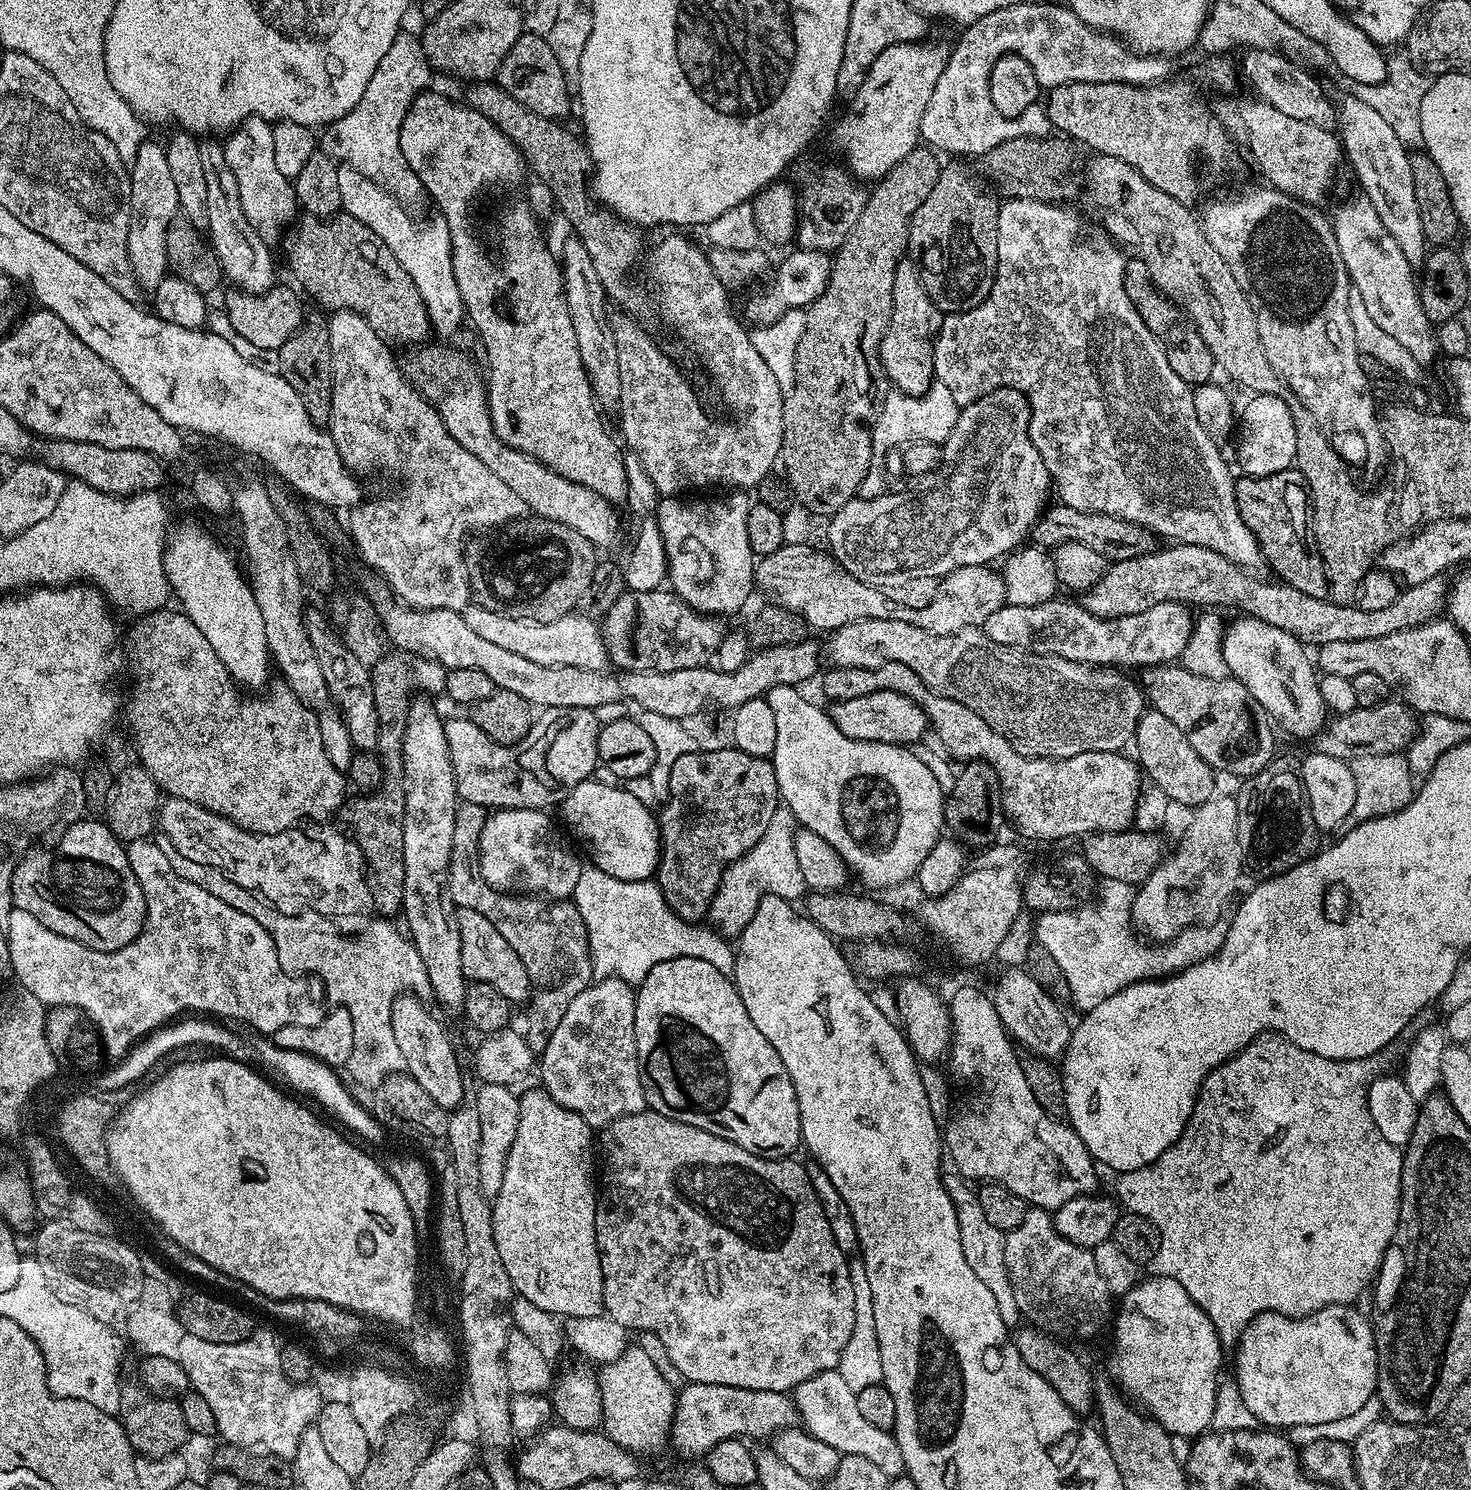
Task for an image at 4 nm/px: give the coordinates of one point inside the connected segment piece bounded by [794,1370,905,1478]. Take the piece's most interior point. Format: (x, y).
(827, 1408)

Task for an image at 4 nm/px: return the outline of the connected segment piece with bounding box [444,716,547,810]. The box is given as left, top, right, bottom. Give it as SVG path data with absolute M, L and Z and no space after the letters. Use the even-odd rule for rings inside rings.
M456 716L453 720L450 718L444 720L444 733L446 742L450 746L450 758L454 766L456 775L456 795L461 801L469 800L472 804L481 804L487 810L499 810L501 808L538 808L543 809L547 805L547 800L536 792L540 784L532 782L522 782L514 774L514 762L508 762L508 746L495 744L487 734L485 734L471 718L464 720Z

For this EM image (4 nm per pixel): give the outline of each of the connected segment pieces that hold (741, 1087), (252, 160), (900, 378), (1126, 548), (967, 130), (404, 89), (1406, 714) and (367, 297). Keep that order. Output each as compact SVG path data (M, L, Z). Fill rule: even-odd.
M682 957L670 958L666 962L658 962L646 974L646 978L635 989L636 1009L634 1010L634 1034L636 1035L636 1053L642 1061L642 1076L644 1079L644 1102L651 1111L661 1112L663 1116L674 1118L678 1122L686 1122L690 1126L698 1126L698 1130L706 1130L710 1134L718 1134L718 1138L726 1138L742 1150L750 1150L750 1154L765 1156L771 1160L788 1158L797 1147L801 1147L800 1139L800 1111L798 1110L798 1098L794 1090L794 1082L782 1062L778 1058L778 1050L766 1042L766 1034L750 1022L750 1014L746 1014L746 1006L738 994L735 983L728 980L727 975L702 958Z
M248 116L232 129L223 141L223 146L226 162L238 182L238 198L242 202L246 218L265 241L272 242L280 231L283 233L293 223L292 215L298 211L293 181L281 174L278 165L274 163L272 124L261 116Z
M901 259L894 274L892 313L888 319L888 328L880 340L880 367L883 375L889 381L892 379L896 383L893 385L907 396L921 396L934 383L936 371L932 346L941 319L942 313L934 306L934 302L930 302L913 261Z
M1061 504L1051 505L1041 515L1031 530L1030 538L1035 545L1046 550L1051 550L1062 542L1082 542L1084 546L1089 546L1090 550L1097 551L1113 563L1144 556L1148 552L1157 551L1158 548L1158 537L1149 528L1142 528L1136 523L1126 522L1112 515L1090 514L1088 511Z
M960 48L960 52L951 49L944 73L938 78L938 86L934 86L934 94L930 94L926 114L922 114L920 138L927 147L941 153L979 158L994 150L994 146L1010 142L1010 138L1047 137L1053 131L1047 111L1040 106L1028 108L1017 116L998 114L990 96L980 96L980 80L972 80L972 76L980 76L984 68L988 68L988 56L980 56L980 52L968 56L968 48Z
M408 30L400 31L394 42L390 42L390 50L386 50L382 62L378 62L378 70L374 70L374 78L370 78L362 98L358 98L358 106L323 129L324 137L321 135L318 140L319 151L373 180L379 188L387 190L393 201L404 206L422 203L426 193L418 174L410 170L402 154L400 131L410 106L429 87L431 76L434 72L428 67L421 37Z
M1389 698L1386 703L1378 706L1357 707L1349 713L1333 715L1327 721L1326 727L1319 733L1318 748L1319 751L1339 760L1348 760L1357 754L1365 756L1366 754L1390 754L1391 752L1403 753L1418 731L1418 720L1415 718L1417 719L1413 709L1396 698Z
M308 214L304 218L300 225L297 223L287 233L289 236L284 248L288 251L288 268L297 280L295 283L305 293L308 291L322 307L328 308L327 310L353 312L366 318L368 325L384 337L385 341L401 340L402 343L408 344L407 346L416 346L428 340L426 338L430 336L430 325L422 298L410 274L406 274L390 246L386 246L386 242L377 232L347 214L336 214L331 218L317 218Z

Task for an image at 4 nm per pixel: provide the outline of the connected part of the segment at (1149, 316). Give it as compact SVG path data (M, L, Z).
M1136 257L1127 259L1124 264L1124 285L1126 286L1126 298L1134 302L1134 310L1146 322L1152 330L1152 334L1158 338L1166 354L1166 362L1170 362L1174 374L1182 378L1190 386L1207 384L1213 379L1212 368L1214 361L1210 350L1200 340L1200 333L1189 322L1187 315L1179 305L1173 303L1168 297L1161 294L1149 277L1145 263Z

